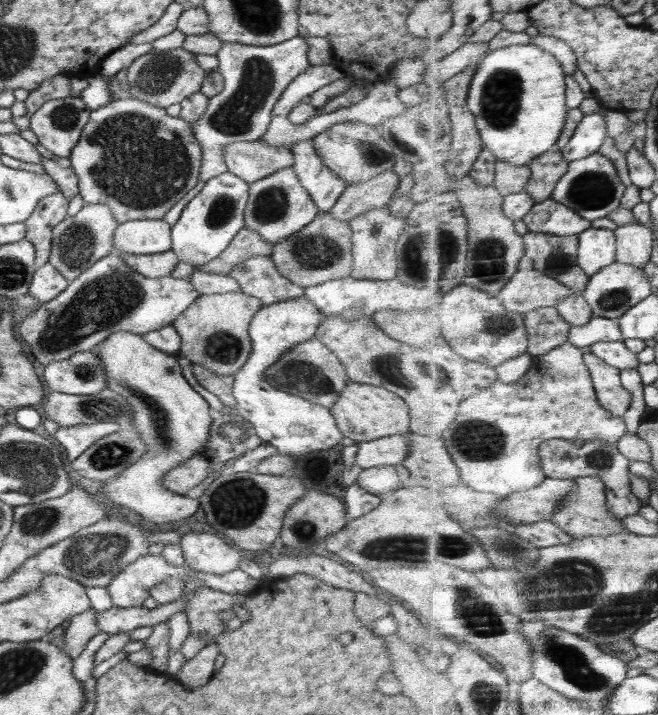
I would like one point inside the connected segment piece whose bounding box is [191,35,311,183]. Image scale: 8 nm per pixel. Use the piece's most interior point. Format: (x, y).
(255, 76)

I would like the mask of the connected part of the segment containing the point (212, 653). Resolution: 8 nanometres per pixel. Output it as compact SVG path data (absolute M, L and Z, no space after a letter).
M209 643L208 646L202 648L200 653L188 660L179 672L174 674L174 679L185 688L195 690L208 684L213 676L214 664L216 658L220 655L219 647L216 643Z

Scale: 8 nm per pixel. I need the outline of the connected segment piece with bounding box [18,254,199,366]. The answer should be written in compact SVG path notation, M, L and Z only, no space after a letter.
M110 254L96 261L90 269L82 271L56 298L21 316L18 333L28 343L32 356L46 366L52 361L70 358L76 352L94 349L102 340L106 340L110 334L116 332L126 331L142 335L171 325L198 295L188 279L172 276L147 278L130 269L118 254Z

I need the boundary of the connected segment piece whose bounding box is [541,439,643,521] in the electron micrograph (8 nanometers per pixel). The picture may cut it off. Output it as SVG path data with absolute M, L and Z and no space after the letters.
M552 439L542 444L541 457L546 474L550 478L601 478L608 488L608 509L620 521L625 521L627 516L638 514L642 510L642 500L632 492L632 460L618 450L618 443L608 443L602 439Z

